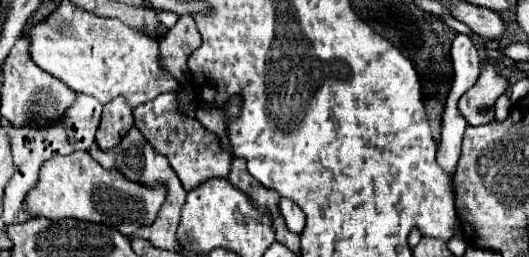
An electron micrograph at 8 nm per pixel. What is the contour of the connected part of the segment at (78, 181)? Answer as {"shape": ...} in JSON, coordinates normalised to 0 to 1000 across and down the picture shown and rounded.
{"shape":[[[151,588],[125,611],[98,611],[98,626],[87,626],[79,642],[76,704],[53,759],[49,813],[57,821],[57,837],[83,837],[91,852],[140,844],[155,860],[197,868],[234,914],[250,914],[261,891],[287,875],[310,782],[314,728],[306,712],[291,728],[265,720],[238,696],[223,658],[197,658],[170,611],[166,588]]]}

